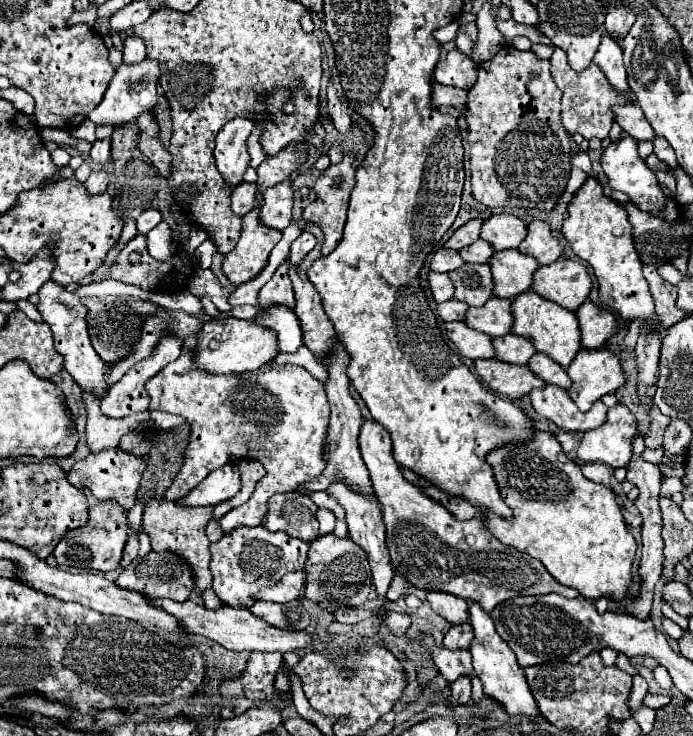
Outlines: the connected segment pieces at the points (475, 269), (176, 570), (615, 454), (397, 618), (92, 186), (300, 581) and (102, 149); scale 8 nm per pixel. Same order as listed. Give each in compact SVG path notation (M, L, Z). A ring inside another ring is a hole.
M464 264L448 276L454 284L454 298L466 302L468 306L482 306L492 296L492 276L488 264Z
M150 552L148 556L144 558L136 558L132 564L128 564L118 580L116 580L116 586L122 586L122 588L128 588L128 590L136 590L136 592L142 592L150 598L170 598L170 600L176 600L176 602L182 602L190 596L192 588L194 588L194 582L192 582L192 574L186 566L186 562L180 562L180 558L172 558L170 554L156 554L156 552Z
M618 404L608 410L602 426L584 432L576 456L582 462L602 462L612 468L622 468L632 456L632 438L636 434L636 420L632 412Z
M386 610L386 614L384 614L384 626L388 628L390 634L402 636L402 634L406 634L406 628L410 626L410 616Z
M94 170L90 174L90 178L84 182L84 188L88 194L102 194L106 192L106 186L108 186L110 178L108 178L108 172L104 170Z
M298 570L292 574L286 574L280 582L276 582L272 588L264 588L260 590L260 594L256 594L258 600L270 600L270 602L290 602L296 600L302 592L306 584L306 572Z
M96 140L90 152L94 164L98 166L106 166L110 162L110 142L108 140Z

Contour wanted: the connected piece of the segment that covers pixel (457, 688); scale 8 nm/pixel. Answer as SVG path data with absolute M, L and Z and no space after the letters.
M458 678L454 684L450 684L452 690L452 704L466 704L470 700L470 678Z

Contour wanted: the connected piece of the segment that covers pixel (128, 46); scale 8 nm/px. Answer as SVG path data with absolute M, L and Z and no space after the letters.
M126 36L124 38L124 64L132 66L132 64L140 64L142 60L146 60L146 46L140 38L136 36Z

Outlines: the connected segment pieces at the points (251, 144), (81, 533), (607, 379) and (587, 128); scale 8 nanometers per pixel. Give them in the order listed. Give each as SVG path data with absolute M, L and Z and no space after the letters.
M256 126L252 136L248 138L248 152L250 152L250 158L252 158L252 162L250 162L252 168L258 168L266 160L266 154L262 152L262 146L260 146L258 138L260 138L260 128Z
M100 502L90 506L90 522L84 528L70 530L60 544L54 550L54 558L58 566L74 566L84 570L116 570L120 566L122 550L128 540L128 518L126 510L122 506L116 506L116 502Z
M582 348L566 372L572 378L568 396L582 412L588 412L596 400L616 392L624 384L620 360L608 348Z
M554 48L552 54L552 78L556 82L556 86L564 92L562 94L562 124L570 134L582 134L586 140L590 138L608 138L612 122L614 122L614 114L612 114L612 106L626 106L626 104L634 104L634 94L622 94L618 92L608 78L604 76L604 72L600 70L598 64L590 64L586 70L576 72L566 58L566 52L560 48Z

